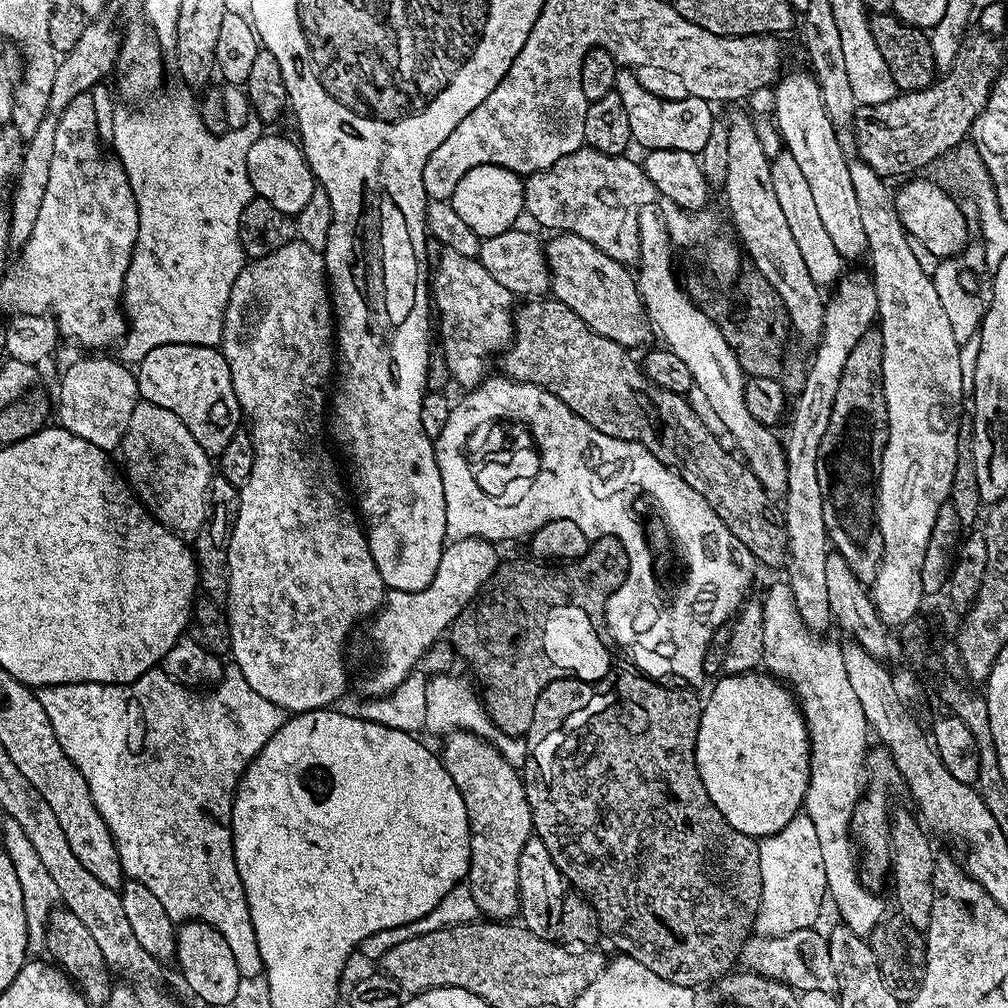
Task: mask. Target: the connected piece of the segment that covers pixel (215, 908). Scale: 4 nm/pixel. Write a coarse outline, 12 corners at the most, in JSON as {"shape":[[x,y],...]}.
{"shape":[[239,668],[38,692],[125,877],[259,977],[236,799],[286,713]]}

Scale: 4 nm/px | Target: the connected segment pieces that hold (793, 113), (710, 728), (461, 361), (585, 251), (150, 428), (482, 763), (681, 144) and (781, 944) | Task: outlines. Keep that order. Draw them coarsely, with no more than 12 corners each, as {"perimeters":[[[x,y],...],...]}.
{"perimeters":[[[811,71],[774,85],[774,123],[838,254],[868,251],[849,157]],[[724,674],[696,765],[722,818],[773,836],[804,807],[808,728],[791,691]],[[441,247],[430,280],[448,375],[473,389],[514,339],[514,297]],[[572,232],[546,244],[551,295],[629,350],[650,325],[629,265]],[[137,402],[126,479],[148,513],[195,538],[214,464],[178,414]],[[447,733],[442,759],[470,830],[481,917],[519,913],[534,835],[517,769],[483,735]],[[620,70],[614,91],[644,150],[700,153],[713,105],[663,100]],[[815,927],[753,934],[749,972],[797,993],[838,988],[828,937]]]}

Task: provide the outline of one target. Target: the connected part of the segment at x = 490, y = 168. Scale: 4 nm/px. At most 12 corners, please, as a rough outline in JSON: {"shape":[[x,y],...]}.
{"shape":[[466,170],[450,203],[482,238],[509,232],[524,212],[521,173]]}

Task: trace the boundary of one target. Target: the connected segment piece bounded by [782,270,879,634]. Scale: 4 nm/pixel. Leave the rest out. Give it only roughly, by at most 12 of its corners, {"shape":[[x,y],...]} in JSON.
{"shape":[[845,271],[792,410],[782,515],[804,625],[833,623],[817,460],[850,351],[877,319]]}

